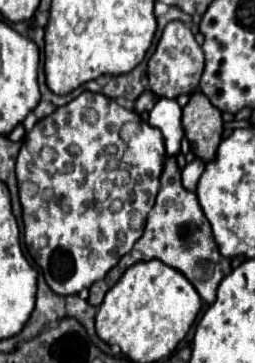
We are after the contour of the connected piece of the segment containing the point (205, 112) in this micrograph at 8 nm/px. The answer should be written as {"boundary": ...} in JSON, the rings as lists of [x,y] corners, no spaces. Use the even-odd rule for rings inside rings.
{"boundary":[[[194,92],[188,104],[184,106],[182,126],[190,142],[190,150],[204,164],[214,160],[218,152],[218,144],[222,142],[224,122],[218,108],[214,108],[202,92]]]}

